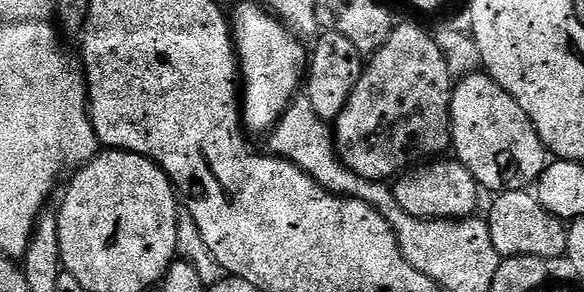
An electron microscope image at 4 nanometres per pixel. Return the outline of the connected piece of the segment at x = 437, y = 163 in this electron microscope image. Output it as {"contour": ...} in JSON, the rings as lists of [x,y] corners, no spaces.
{"contour":[[[436,158],[404,172],[394,181],[393,191],[401,210],[422,220],[466,220],[474,217],[481,195],[473,174],[454,158]]]}

